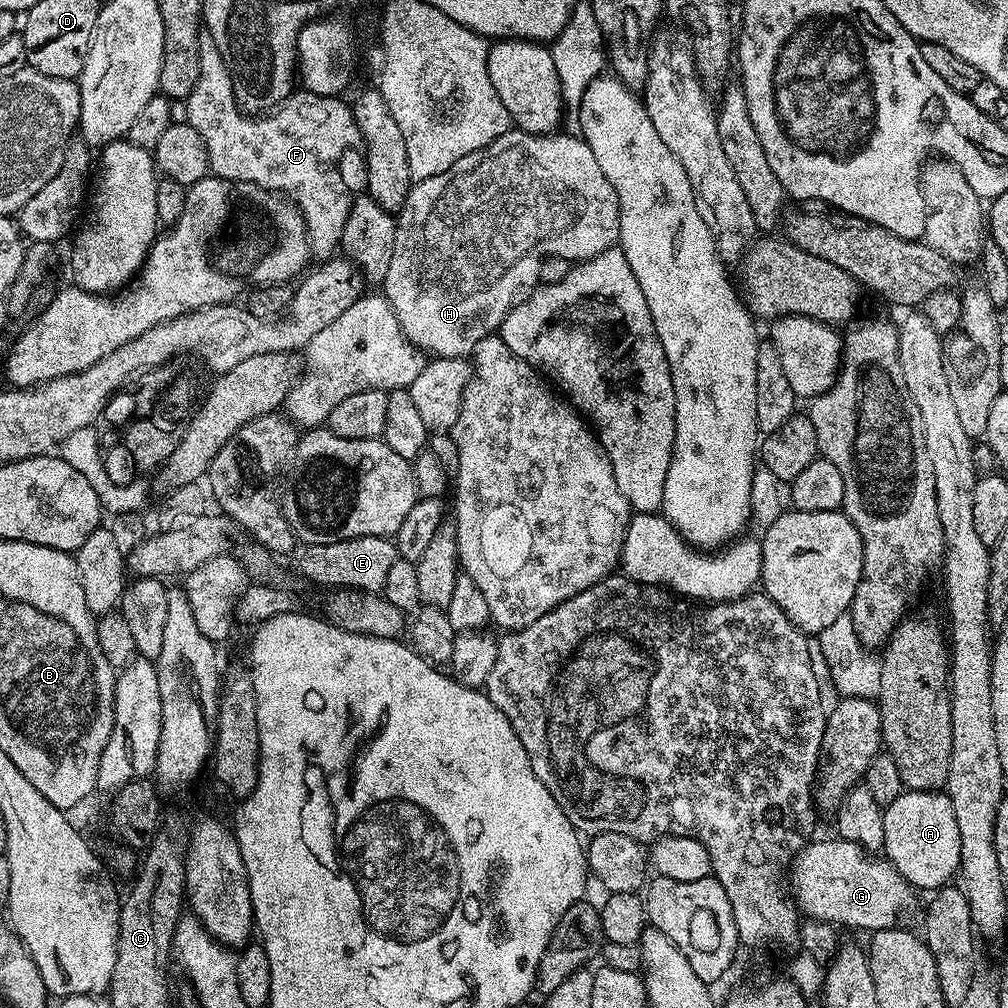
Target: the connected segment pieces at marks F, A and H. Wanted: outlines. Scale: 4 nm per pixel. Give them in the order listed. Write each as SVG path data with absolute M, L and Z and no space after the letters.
M204 38L200 41L200 77L187 98L186 107L186 123L202 134L211 175L220 176L224 180L254 182L295 202L304 216L308 246L313 257L328 258L335 253L332 251L340 248L342 230L346 226L348 211L354 199L353 193L348 193L348 184L340 173L340 159L352 143L360 140L360 131L349 101L344 101L340 96L319 96L307 90L296 90L280 105L278 114L245 114L234 98L232 75L224 55L211 38Z
M904 791L884 809L883 855L904 876L913 889L939 890L960 871L960 839L954 806L947 791Z
M510 130L502 134L490 146L482 150L474 150L474 154L466 154L466 158L458 158L450 170L442 174L434 174L434 178L426 178L413 183L403 208L398 213L396 225L396 241L394 242L394 258L390 261L390 270L386 270L386 278L382 285L382 295L388 299L406 338L412 347L424 354L438 356L471 357L475 353L478 342L493 335L504 322L506 314L517 302L528 295L541 283L540 271L544 268L547 256L557 256L568 262L583 262L602 254L613 247L620 239L620 203L614 186L610 186L610 178L602 174L602 166L594 159L594 150L579 135L560 136L549 134L535 136L529 132Z

